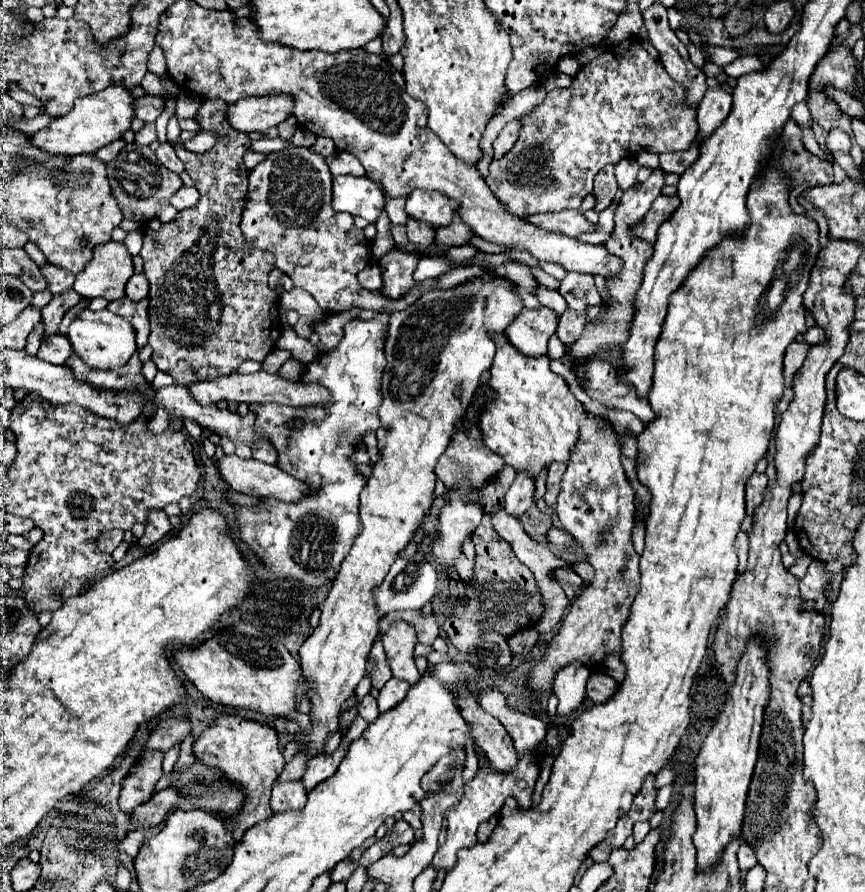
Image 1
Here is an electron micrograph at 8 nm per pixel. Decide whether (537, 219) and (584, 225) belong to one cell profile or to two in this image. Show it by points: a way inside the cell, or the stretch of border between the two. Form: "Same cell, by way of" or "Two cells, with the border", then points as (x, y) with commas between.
Same cell, by way of (557, 216)

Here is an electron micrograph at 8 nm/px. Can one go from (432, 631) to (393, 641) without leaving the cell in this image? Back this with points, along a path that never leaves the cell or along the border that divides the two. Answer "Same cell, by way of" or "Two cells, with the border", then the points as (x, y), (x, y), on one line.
Two cells, with the border (380, 636), (384, 635), (386, 630), (389, 630), (395, 621), (405, 620), (415, 626), (418, 643)

